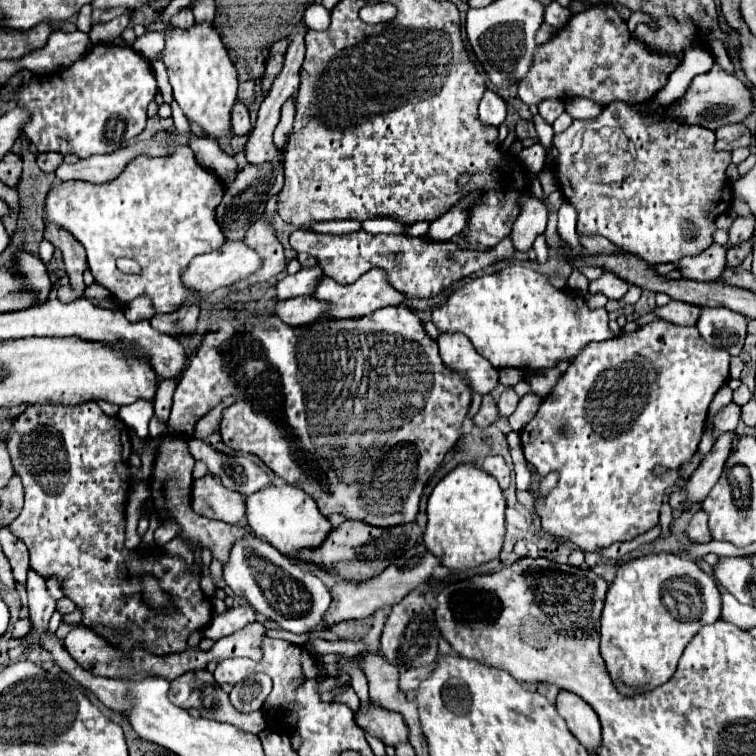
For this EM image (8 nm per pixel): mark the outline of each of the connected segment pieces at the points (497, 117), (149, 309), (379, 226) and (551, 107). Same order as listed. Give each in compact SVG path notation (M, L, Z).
M486 91L480 101L480 117L486 125L502 125L506 119L506 101L498 93Z
M142 295L142 297L136 297L134 301L128 303L124 315L126 315L128 321L142 321L142 319L154 317L156 315L156 309L154 309L152 301L146 295Z
M370 219L362 223L362 231L370 233L370 235L380 235L380 233L402 233L406 225L402 223L394 223L392 219Z
M546 99L538 105L538 113L544 117L544 121L554 121L565 109L566 102L563 99Z

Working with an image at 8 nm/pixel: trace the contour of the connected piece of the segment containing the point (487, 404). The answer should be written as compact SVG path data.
M484 395L482 399L482 407L480 407L480 417L474 417L476 425L478 427L490 427L492 423L498 421L498 407L496 407L496 401L492 399L492 395Z

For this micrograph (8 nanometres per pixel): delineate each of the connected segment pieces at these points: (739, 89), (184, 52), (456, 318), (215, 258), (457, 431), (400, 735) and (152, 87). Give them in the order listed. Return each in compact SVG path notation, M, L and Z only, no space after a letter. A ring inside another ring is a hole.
M718 63L704 73L696 75L688 87L688 91L670 105L666 115L678 123L684 125L700 125L706 129L716 131L722 125L730 123L740 123L746 115L752 113L752 93L748 87L744 87L734 75L728 75Z
M194 23L188 29L172 27L166 33L166 49L162 61L168 71L174 99L190 121L196 121L204 131L218 139L230 131L230 111L236 103L236 67L212 23Z
M512 265L492 275L482 275L478 279L468 281L460 289L456 289L444 307L432 313L432 321L436 323L440 333L464 333L474 349L492 363L492 367L516 367L524 373L534 373L540 369L556 367L560 361L572 361L580 355L580 351L592 341L608 341L616 337L608 327L606 309L590 309L586 307L580 295L572 291L558 291L548 283L546 275L540 275L532 269Z
M227 240L218 251L198 255L190 261L190 265L182 273L182 285L190 291L194 291L196 299L206 299L210 293L214 293L220 287L228 287L236 283L238 279L244 279L246 275L252 275L254 269L260 267L260 259L256 251L250 251L242 241Z
M398 305L398 307L378 309L372 315L366 315L360 319L326 319L326 321L314 323L314 325L290 327L290 325L282 323L276 315L260 317L260 323L254 325L256 315L252 313L248 325L242 327L238 323L238 313L240 313L240 309L216 313L216 321L218 321L220 329L214 333L208 333L204 337L202 347L198 349L196 357L190 359L188 369L184 371L180 383L176 385L174 405L172 405L172 413L170 413L170 421L168 421L168 431L172 435L192 437L196 421L200 417L204 417L210 409L214 409L226 395L234 395L238 401L232 407L224 409L224 413L222 413L222 423L220 423L222 441L228 447L232 447L234 451L256 455L266 467L270 467L286 483L294 485L294 487L302 487L302 491L312 495L312 499L318 503L318 509L322 511L322 515L328 517L332 513L342 513L346 519L366 521L366 523L376 525L376 527L392 527L398 523L414 521L418 515L418 503L420 503L420 495L422 495L424 485L440 469L446 453L464 435L462 423L464 423L468 409L470 409L470 403L472 403L470 383L466 383L466 377L462 377L462 375L450 377L450 375L454 375L454 371L444 367L440 353L438 353L438 345L424 331L424 325L418 319L418 315L412 309L408 309L406 305ZM322 429L340 429L340 431L338 433L324 433Z
M372 701L360 703L360 709L356 711L356 723L366 733L382 739L386 745L408 741L408 727L402 715L384 709L382 705L376 705Z
M94 45L72 67L62 69L48 79L32 77L28 83L18 87L16 103L18 107L30 111L30 119L24 123L22 133L30 139L30 143L36 145L38 153L56 151L60 155L76 155L80 159L88 159L96 153L110 153L142 133L146 125L146 107L154 99L156 89L156 77L152 73L150 61L132 47Z

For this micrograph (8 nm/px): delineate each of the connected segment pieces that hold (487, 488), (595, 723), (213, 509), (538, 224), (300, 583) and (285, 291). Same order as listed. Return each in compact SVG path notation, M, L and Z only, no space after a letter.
M472 463L458 465L432 491L428 499L428 525L424 531L424 545L438 557L446 569L464 573L480 567L500 555L504 539L504 509L506 501L498 481L490 479Z
M560 691L556 699L556 709L566 721L572 735L594 753L600 747L600 721L596 711L576 693Z
M206 475L192 485L192 509L202 517L236 525L246 517L246 499L226 489L220 479Z
M526 193L522 197L522 213L514 221L512 229L512 243L516 251L528 251L532 249L538 235L544 233L548 221L548 207L540 203L532 193Z
M242 537L232 545L230 557L224 563L224 583L228 589L232 589L232 593L236 595L244 595L250 605L262 613L268 619L274 619L282 629L292 631L292 633L320 633L326 631L322 627L322 617L330 605L330 591L324 587L324 583L310 571L306 571L302 565L294 565L290 563L290 559L284 559L284 555L280 551L276 551L270 543L266 543L264 539L256 537Z
M304 267L296 275L286 275L278 283L278 299L298 297L298 295L312 295L314 287L322 279L322 269L316 267Z

